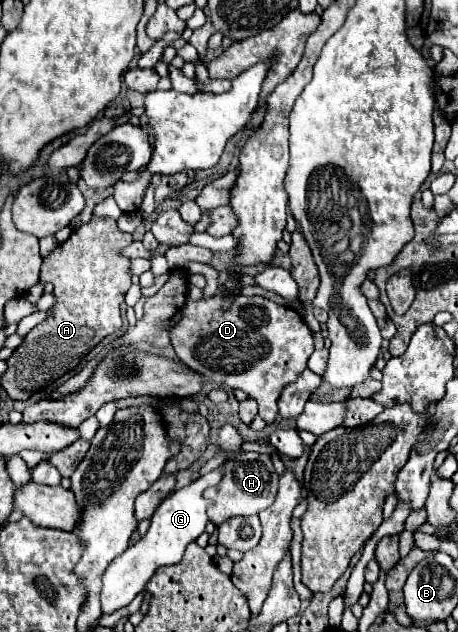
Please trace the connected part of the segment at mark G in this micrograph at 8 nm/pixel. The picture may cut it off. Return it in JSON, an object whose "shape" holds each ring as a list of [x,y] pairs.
{"shape":[[[214,469],[212,473],[192,481],[188,487],[178,489],[172,493],[172,497],[164,499],[156,513],[152,515],[152,525],[148,533],[136,541],[132,547],[128,547],[118,559],[114,559],[108,569],[102,575],[102,591],[100,591],[100,603],[102,603],[102,613],[112,615],[114,611],[126,607],[150,581],[152,573],[162,567],[162,565],[172,565],[178,563],[184,555],[184,549],[188,543],[196,541],[198,535],[204,533],[208,515],[204,511],[204,489],[210,485],[216,485],[220,481],[220,469]]]}

